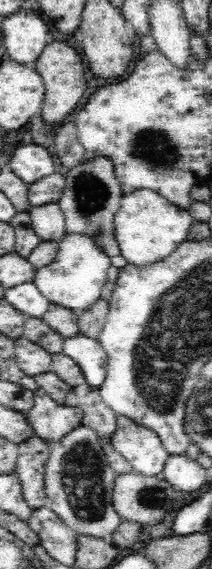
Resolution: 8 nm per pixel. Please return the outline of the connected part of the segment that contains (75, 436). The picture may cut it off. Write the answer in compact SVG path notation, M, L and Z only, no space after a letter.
M76 426L50 445L51 453L45 462L45 507L54 511L77 534L84 534L113 543L113 534L122 522L113 507L113 488L117 474L107 463L107 454L102 450L99 435L87 426Z

